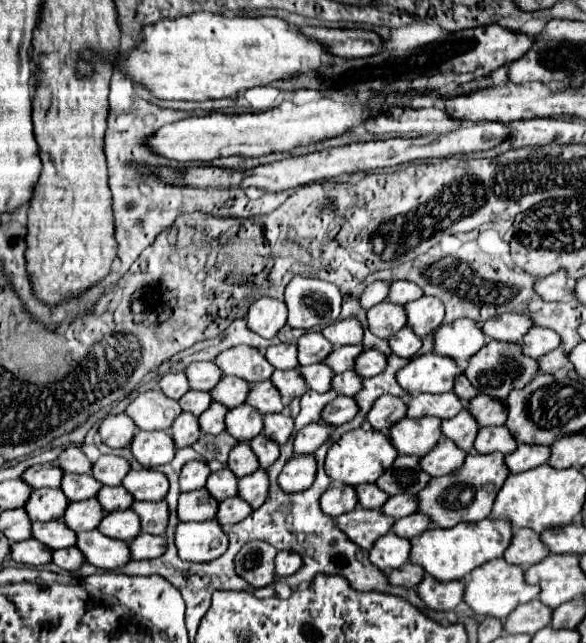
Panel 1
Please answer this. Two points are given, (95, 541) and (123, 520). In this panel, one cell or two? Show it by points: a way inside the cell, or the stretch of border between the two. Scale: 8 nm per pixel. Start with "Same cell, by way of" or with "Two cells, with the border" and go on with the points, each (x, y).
Two cells, with the border (97, 529), (98, 531), (100, 531), (100, 533), (102, 533), (102, 535), (105, 535), (106, 537), (112, 539), (119, 539), (129, 544)

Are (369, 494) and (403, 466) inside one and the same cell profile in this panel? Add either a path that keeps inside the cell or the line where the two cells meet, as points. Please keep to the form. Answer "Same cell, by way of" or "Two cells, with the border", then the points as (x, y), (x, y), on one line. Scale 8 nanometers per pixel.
Two cells, with the border (376, 484), (382, 491), (384, 491), (384, 493), (387, 493), (389, 496)

